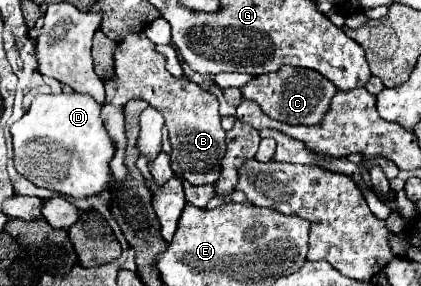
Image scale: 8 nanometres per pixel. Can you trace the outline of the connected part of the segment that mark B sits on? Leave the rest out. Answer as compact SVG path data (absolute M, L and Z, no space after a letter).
M130 32L118 42L114 52L114 86L106 86L106 100L124 106L128 100L140 98L162 112L170 142L172 142L172 170L190 184L214 184L220 176L220 162L226 154L224 130L220 126L218 100L194 82L182 82L166 70L166 58L156 52L154 44L144 32Z

